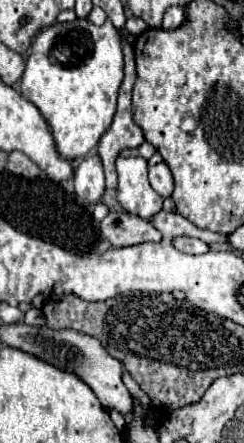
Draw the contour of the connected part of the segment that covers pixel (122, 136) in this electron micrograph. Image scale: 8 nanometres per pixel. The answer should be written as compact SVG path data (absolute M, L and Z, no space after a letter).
M126 41L122 43L122 51L124 51L124 81L120 85L120 93L118 93L118 111L114 115L114 121L110 125L110 129L102 135L100 145L98 145L98 153L104 165L104 173L106 173L106 187L114 189L118 183L116 177L116 157L122 149L126 147L138 147L144 143L144 135L142 129L134 123L132 119L132 87L136 83L136 61L134 61L134 49L132 45L128 45Z

